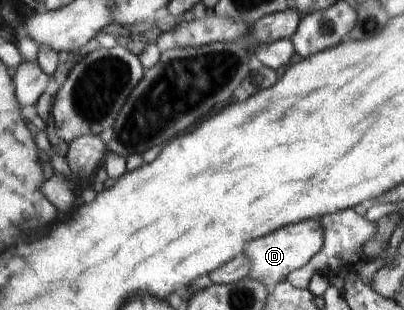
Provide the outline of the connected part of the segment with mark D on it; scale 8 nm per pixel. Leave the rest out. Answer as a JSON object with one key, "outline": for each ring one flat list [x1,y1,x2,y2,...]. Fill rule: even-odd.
{"outline":[[317,218,304,219,289,224,255,239,250,239,243,246,243,254,248,261,248,276,270,292,286,279,291,272,300,270,321,248,323,230]]}

